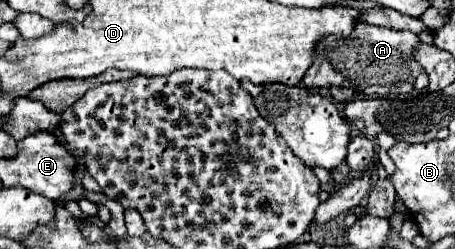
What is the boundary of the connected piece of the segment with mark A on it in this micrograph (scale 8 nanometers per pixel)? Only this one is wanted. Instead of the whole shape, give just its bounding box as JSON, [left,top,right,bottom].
[303,23,421,97]

